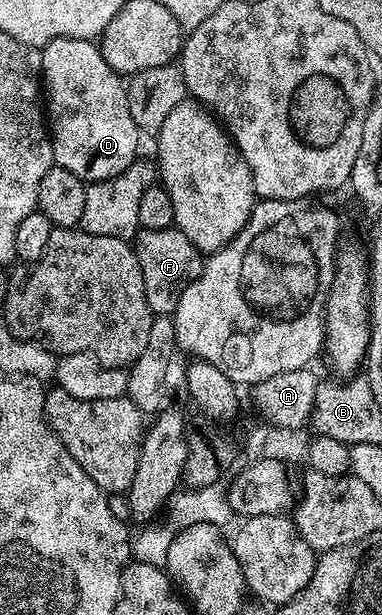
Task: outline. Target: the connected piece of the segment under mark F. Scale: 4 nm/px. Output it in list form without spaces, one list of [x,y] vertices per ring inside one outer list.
[[[176,228],[141,230],[135,238],[135,249],[139,268],[143,272],[143,292],[147,296],[147,304],[154,315],[172,315],[179,304],[179,296],[183,296],[188,286],[201,275],[205,266],[202,251],[197,250],[195,244]]]

